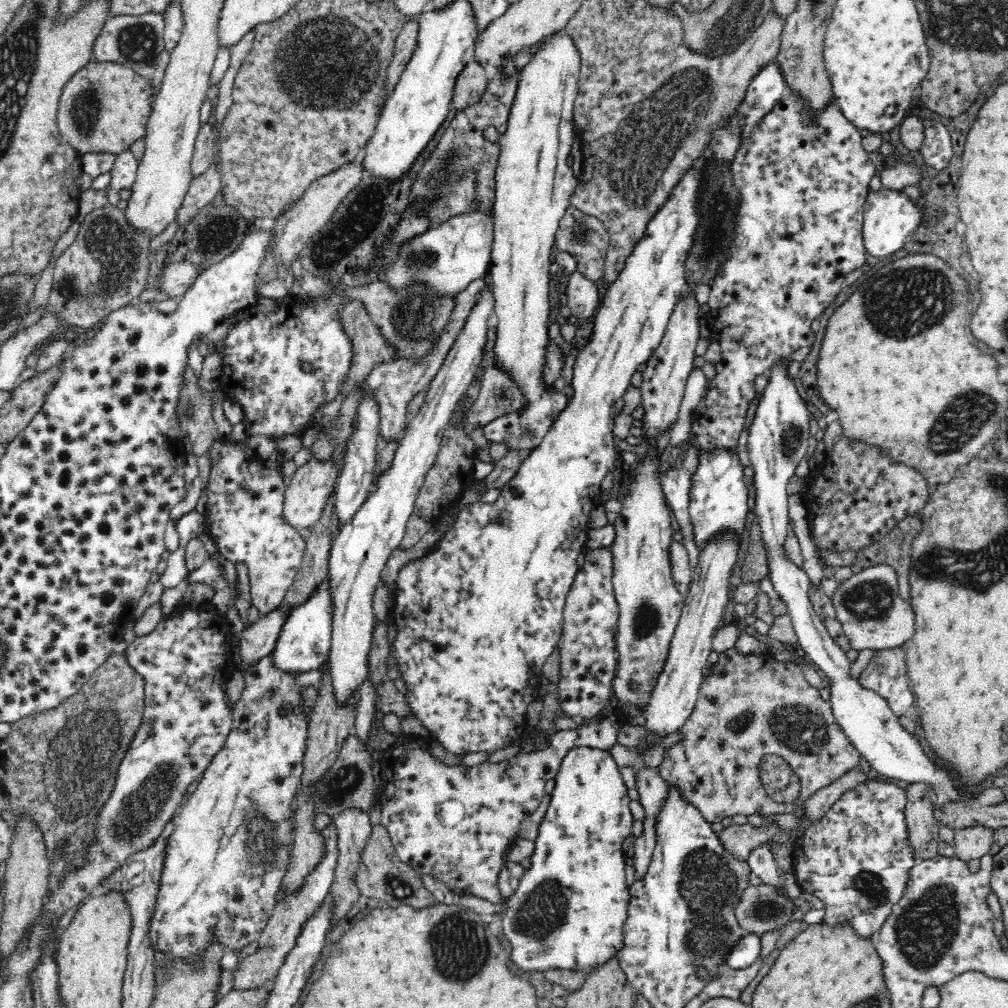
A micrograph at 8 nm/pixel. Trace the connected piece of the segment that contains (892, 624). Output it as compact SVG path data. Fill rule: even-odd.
M876 564L864 568L862 572L853 573L844 584L838 586L831 597L836 609L838 620L842 623L845 635L850 639L851 648L874 651L901 646L912 638L916 628L915 612L910 598L906 599L899 593L898 575L896 569L890 564Z

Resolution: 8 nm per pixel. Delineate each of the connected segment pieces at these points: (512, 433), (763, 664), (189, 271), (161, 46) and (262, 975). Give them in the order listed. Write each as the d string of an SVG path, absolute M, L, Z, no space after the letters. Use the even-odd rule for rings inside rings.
M558 30L558 32L552 32L548 38L540 40L538 46L532 48L532 59L524 68L522 68L522 74L520 74L520 80L518 80L518 89L515 94L513 104L510 107L508 114L506 132L500 136L499 157L495 168L495 196L493 197L493 206L491 208L493 221L494 221L494 234L493 243L491 250L491 261L489 264L489 276L492 281L492 292L494 294L494 301L496 301L496 319L497 324L497 340L495 347L492 350L492 355L495 355L498 359L498 363L502 367L506 367L506 371L516 379L517 385L524 391L527 405L518 409L514 412L505 414L504 416L496 418L496 420L490 421L486 426L483 426L484 436L488 440L489 444L501 443L509 446L510 449L532 449L538 447L542 440L547 436L547 433L551 430L551 426L555 421L555 418L562 412L568 404L568 396L561 393L561 391L550 391L550 389L544 389L543 383L543 367L545 364L546 346L549 342L549 328L547 322L549 320L551 306L549 304L549 283L552 275L549 273L550 266L550 254L552 254L552 246L555 245L555 234L559 229L559 222L563 219L564 213L567 208L571 205L569 200L572 194L574 194L575 188L579 185L579 181L574 177L574 171L568 166L568 156L570 156L570 150L572 150L572 144L574 144L574 107L576 106L575 100L578 96L579 91L579 76L581 69L581 56L579 50L576 48L575 40L565 31Z
M735 647L719 653L719 659L716 664L713 664L710 674L704 677L702 686L700 686L698 700L696 701L690 716L686 718L678 732L684 736L684 739L682 742L672 744L670 748L666 748L663 761L658 766L659 774L662 776L662 779L668 781L670 786L679 792L681 799L684 799L685 802L694 806L710 824L721 823L723 819L734 817L735 815L750 816L756 814L769 816L782 813L794 814L797 810L800 810L800 807L804 805L804 802L806 802L808 798L816 795L816 792L833 784L836 780L842 778L842 776L846 776L847 772L856 769L860 762L861 754L846 736L842 727L837 723L837 720L833 715L831 703L828 700L824 700L824 696L820 695L820 688L815 688L806 681L801 667L790 661L777 661L776 658L769 655L761 657L754 653L741 654ZM764 754L777 754L778 756L781 756L790 763L792 770L794 770L795 774L798 776L801 783L800 795L795 800L792 800L791 803L778 803L774 800L770 800L770 798L768 798L769 795L764 792L765 784L764 781L760 779L760 773L758 773L758 764L760 764L760 758L762 758Z
M188 261L171 262L162 270L159 277L159 288L168 298L179 296L180 300L198 275L196 265Z
M148 12L140 16L118 15L105 20L100 36L95 40L93 54L100 62L128 65L148 80L152 92L156 93L163 81L171 51L166 48L162 15Z
M332 822L320 831L320 835L325 841L325 854L322 860L304 876L304 882L302 882L300 888L290 892L281 902L275 905L268 925L260 932L257 951L253 955L243 958L238 965L238 969L233 973L233 988L238 990L254 988L254 986L264 984L266 980L273 978L279 971L278 968L282 966L286 954L292 950L303 926L318 912L319 906L326 902L327 894L334 880L334 870L338 857L336 830L336 825Z

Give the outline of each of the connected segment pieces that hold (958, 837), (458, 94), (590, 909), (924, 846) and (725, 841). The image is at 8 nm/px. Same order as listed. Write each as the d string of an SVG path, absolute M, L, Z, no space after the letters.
M968 827L954 831L955 856L969 863L970 860L978 860L989 854L992 844L995 842L992 829L986 827Z
M472 58L472 62L468 62L456 78L452 107L458 111L477 104L486 92L489 81L484 64Z
M574 746L568 748L568 752L564 754L560 766L558 766L557 776L554 778L556 786L552 790L550 796L550 804L546 810L546 816L540 824L538 830L538 838L533 843L535 845L534 853L529 857L531 860L530 868L524 870L524 874L520 876L520 880L516 882L514 892L510 892L510 896L504 898L504 920L503 934L508 938L508 942L512 945L512 962L520 968L520 970L530 970L530 973L544 973L546 971L556 969L568 969L572 971L584 971L586 974L596 971L598 967L603 967L616 953L624 948L624 924L628 920L628 905L631 899L631 892L628 884L626 884L626 857L622 850L622 844L628 835L631 834L633 817L629 808L631 799L629 798L626 782L621 778L621 772L618 765L612 759L610 750L602 748L592 748L591 746Z
M911 783L905 808L909 847L914 860L928 860L939 856L939 823L933 812L933 795L924 783Z
M778 823L772 824L770 828L756 828L752 824L734 824L723 828L719 833L722 845L726 847L738 860L746 860L750 853L758 846L767 844L778 830Z

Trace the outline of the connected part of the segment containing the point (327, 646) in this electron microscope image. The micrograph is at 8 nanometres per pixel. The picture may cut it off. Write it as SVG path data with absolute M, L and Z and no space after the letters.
M330 576L314 588L314 592L289 611L280 631L280 636L275 644L276 668L286 672L308 672L322 666L322 662L329 656L331 650L332 621L333 621L333 596L330 587Z

